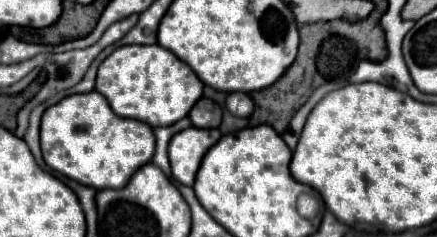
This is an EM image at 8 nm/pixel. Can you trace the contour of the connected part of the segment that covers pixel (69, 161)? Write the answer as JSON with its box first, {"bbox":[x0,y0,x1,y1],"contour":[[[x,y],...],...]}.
{"bbox":[40,91,156,189],"contour":[[[98,91],[68,95],[60,103],[48,107],[42,115],[40,143],[44,161],[50,169],[94,189],[124,187],[138,167],[150,163],[156,147],[148,123],[114,115]]]}

